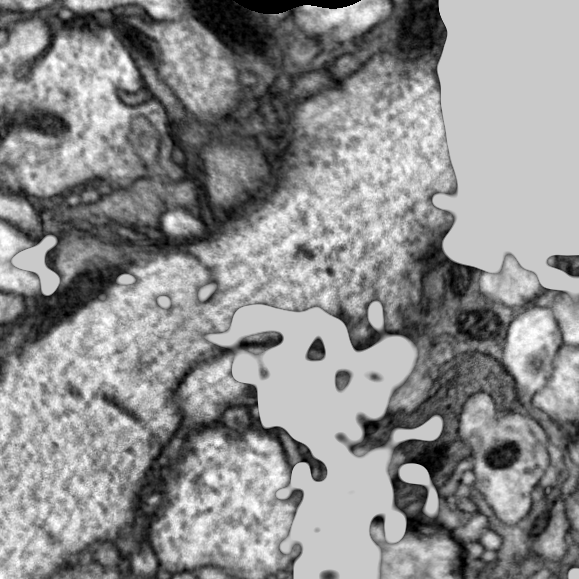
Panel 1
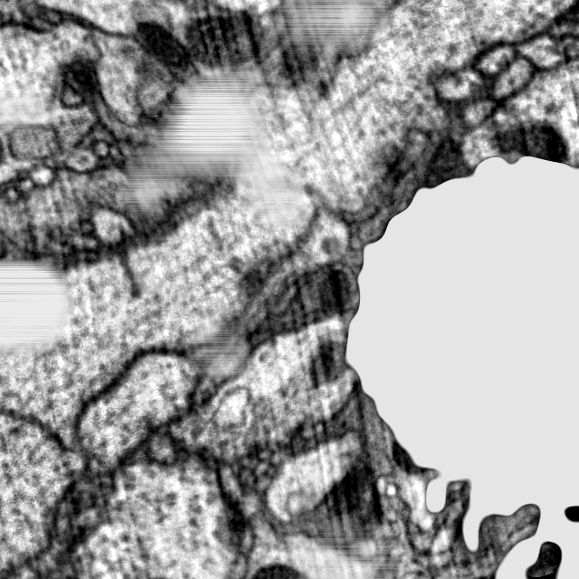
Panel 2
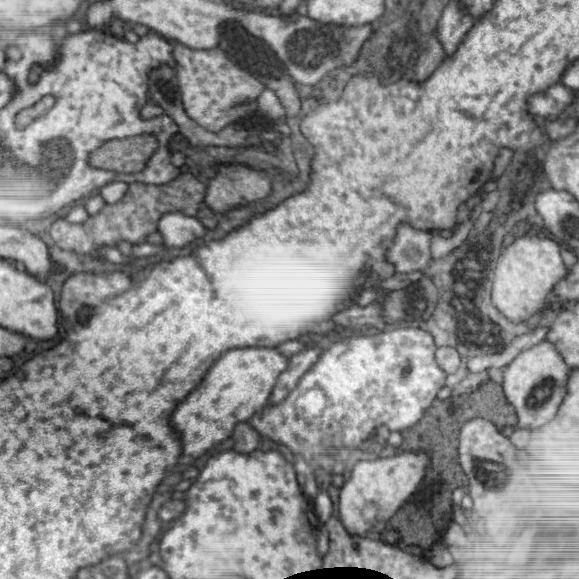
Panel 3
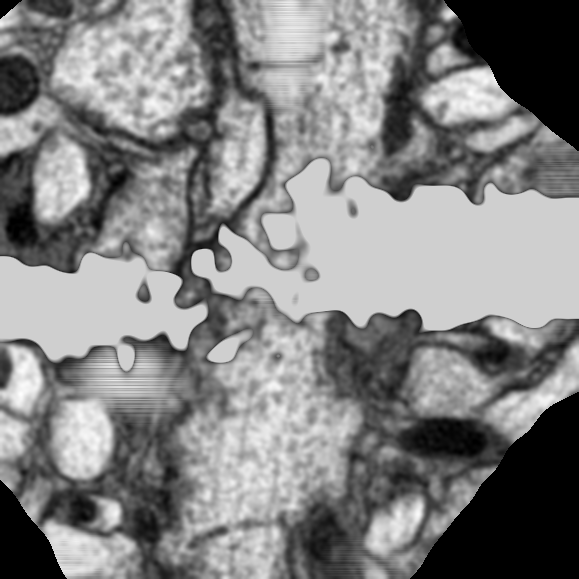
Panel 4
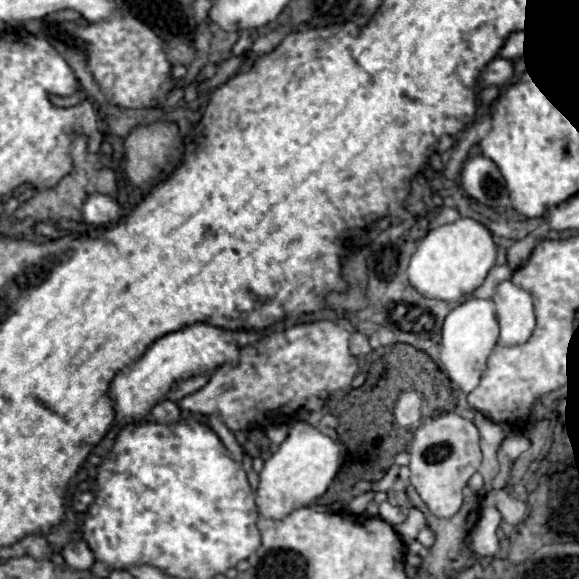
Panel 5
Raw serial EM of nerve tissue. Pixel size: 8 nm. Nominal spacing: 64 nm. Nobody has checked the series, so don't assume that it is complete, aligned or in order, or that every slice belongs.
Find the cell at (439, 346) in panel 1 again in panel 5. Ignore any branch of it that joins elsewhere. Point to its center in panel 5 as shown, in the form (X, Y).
(359, 344)

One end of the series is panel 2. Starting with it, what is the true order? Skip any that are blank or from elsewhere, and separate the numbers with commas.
2, 3, 4, 1, 5

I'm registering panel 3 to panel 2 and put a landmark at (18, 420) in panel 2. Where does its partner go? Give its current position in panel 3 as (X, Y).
(106, 422)

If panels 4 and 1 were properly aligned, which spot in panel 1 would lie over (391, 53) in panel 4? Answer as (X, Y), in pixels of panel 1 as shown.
(38, 347)

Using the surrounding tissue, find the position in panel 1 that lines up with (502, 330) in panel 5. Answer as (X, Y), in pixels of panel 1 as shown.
(565, 335)

